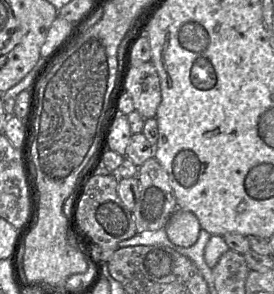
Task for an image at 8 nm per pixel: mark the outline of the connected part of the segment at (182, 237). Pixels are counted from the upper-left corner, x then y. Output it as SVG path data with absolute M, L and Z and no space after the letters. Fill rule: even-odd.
M177 208L170 216L164 229L168 239L174 245L190 247L196 243L201 226L192 212Z

